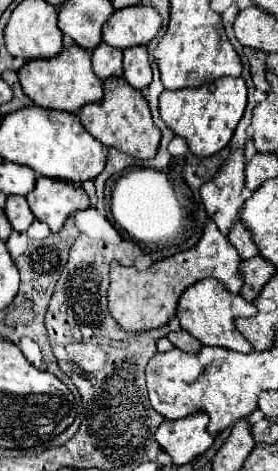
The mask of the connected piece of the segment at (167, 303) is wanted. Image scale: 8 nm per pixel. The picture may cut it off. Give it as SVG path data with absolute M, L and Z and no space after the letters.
M208 220L206 230L200 242L180 254L174 254L162 262L154 262L150 268L136 270L134 266L126 268L120 264L110 266L110 286L108 286L108 310L120 330L124 332L144 332L162 328L172 316L176 316L176 306L180 294L204 278L216 278L232 294L238 294L242 288L242 278L238 274L240 256L228 238L220 236L220 230L212 220Z

